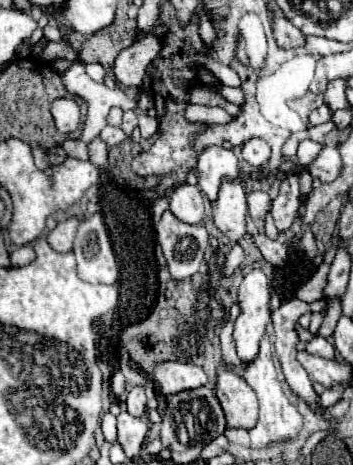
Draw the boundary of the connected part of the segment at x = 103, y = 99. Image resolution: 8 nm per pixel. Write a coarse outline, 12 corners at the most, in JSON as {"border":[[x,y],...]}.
{"border":[[82,63],[62,73],[68,93],[88,105],[82,137],[86,143],[108,125],[114,105],[138,107],[120,87],[90,79]]}

